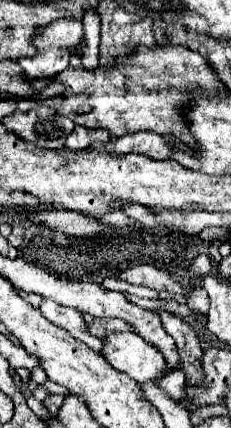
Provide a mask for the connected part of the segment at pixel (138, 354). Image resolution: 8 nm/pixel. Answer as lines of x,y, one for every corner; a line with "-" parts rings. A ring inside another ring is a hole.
113,331
101,341
103,341
101,355
105,357
105,361
113,369
127,373
137,383
157,381
161,375
167,373
161,353
157,353
157,349
145,343
137,333

